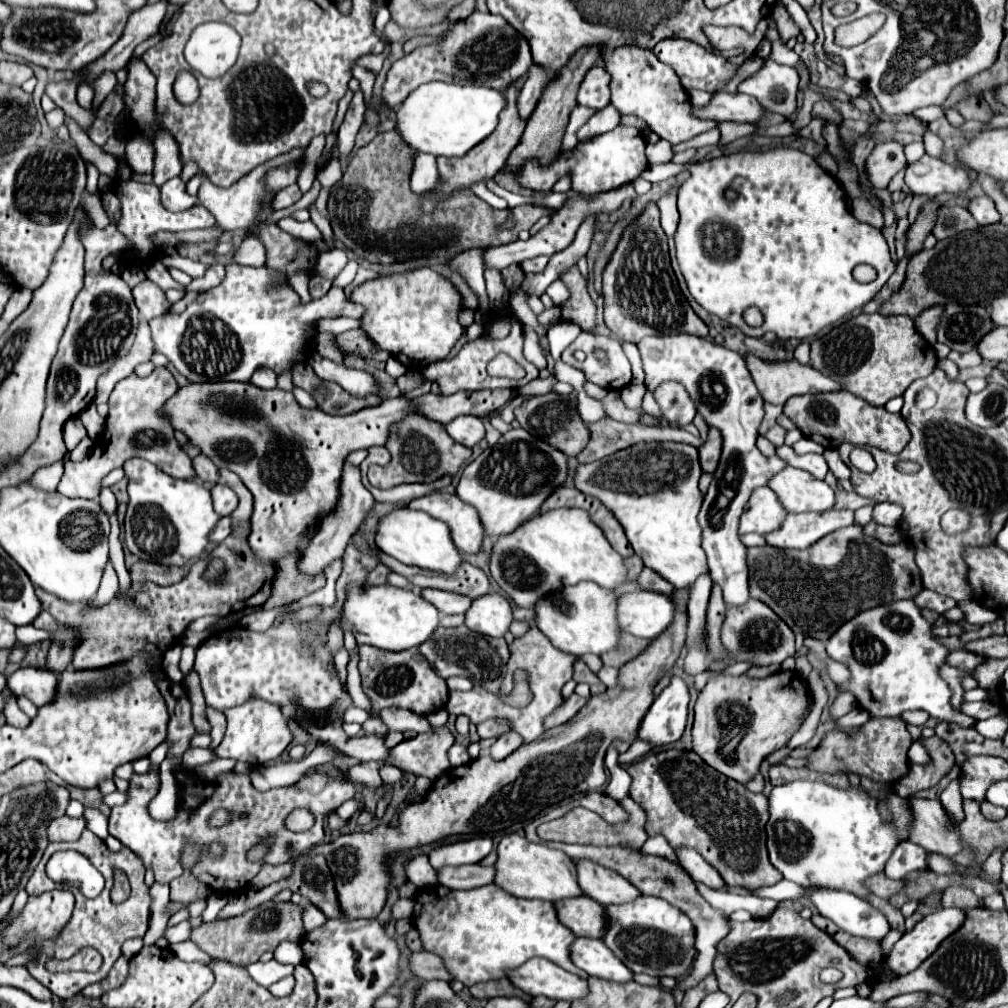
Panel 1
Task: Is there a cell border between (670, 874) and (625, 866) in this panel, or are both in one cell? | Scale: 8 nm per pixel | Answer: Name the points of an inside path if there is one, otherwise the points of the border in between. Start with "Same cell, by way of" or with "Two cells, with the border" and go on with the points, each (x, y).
Same cell, by way of (647, 872)

